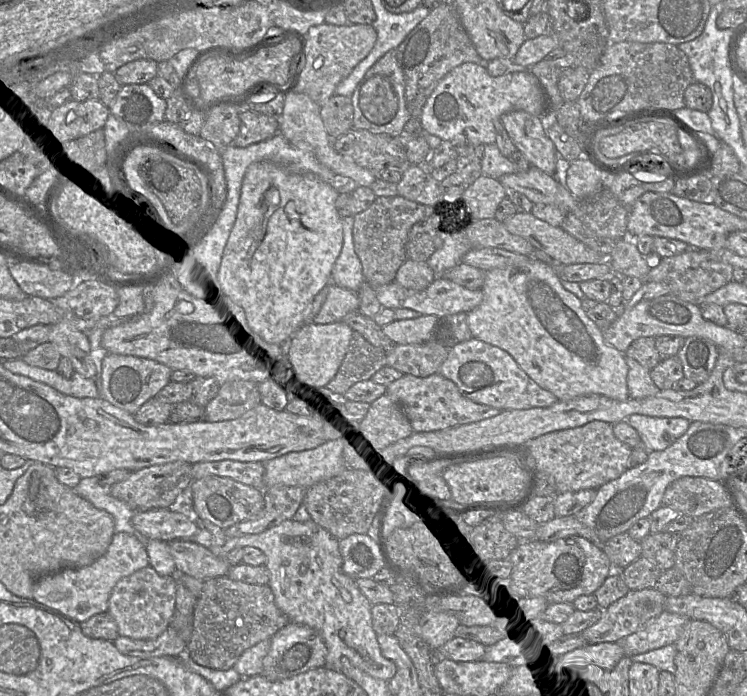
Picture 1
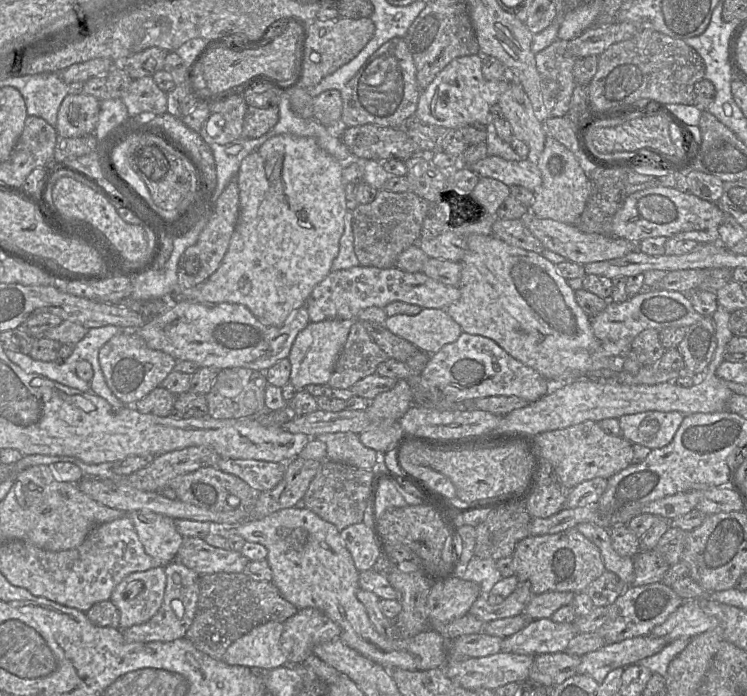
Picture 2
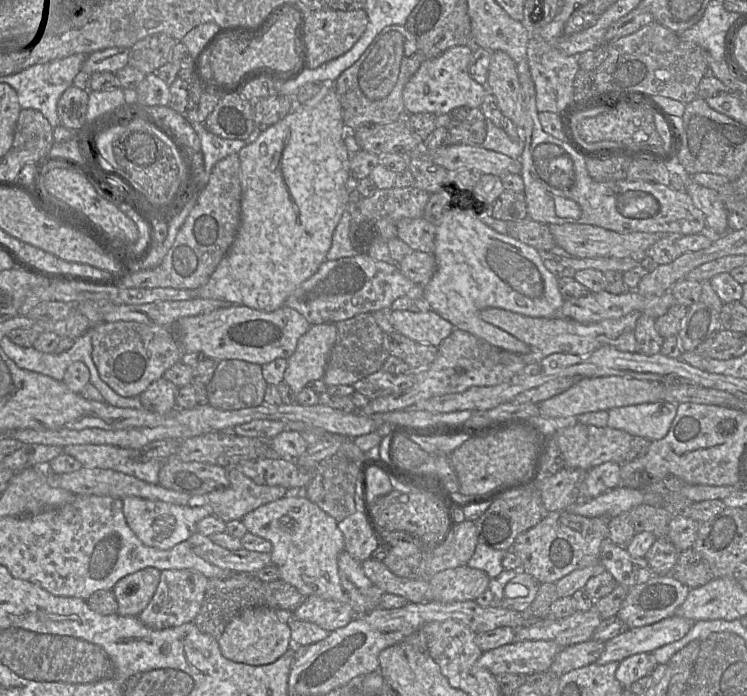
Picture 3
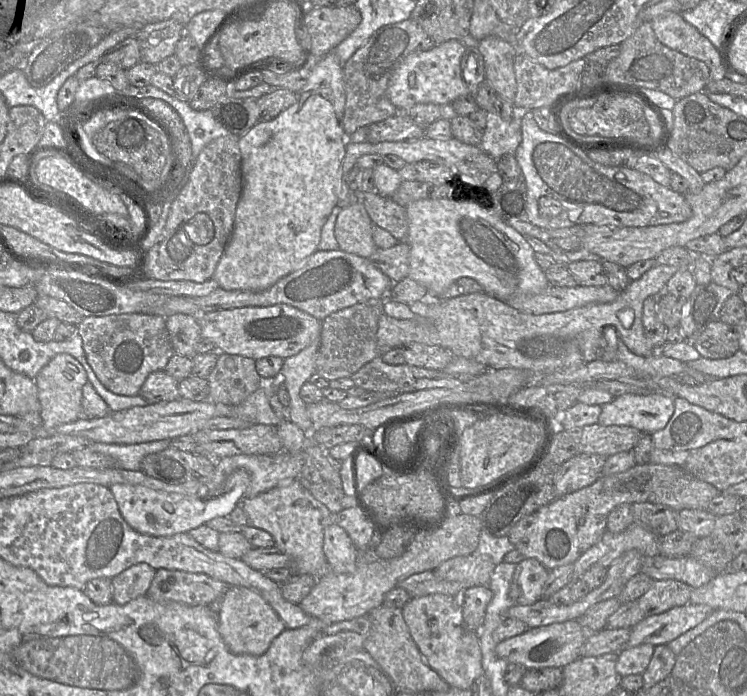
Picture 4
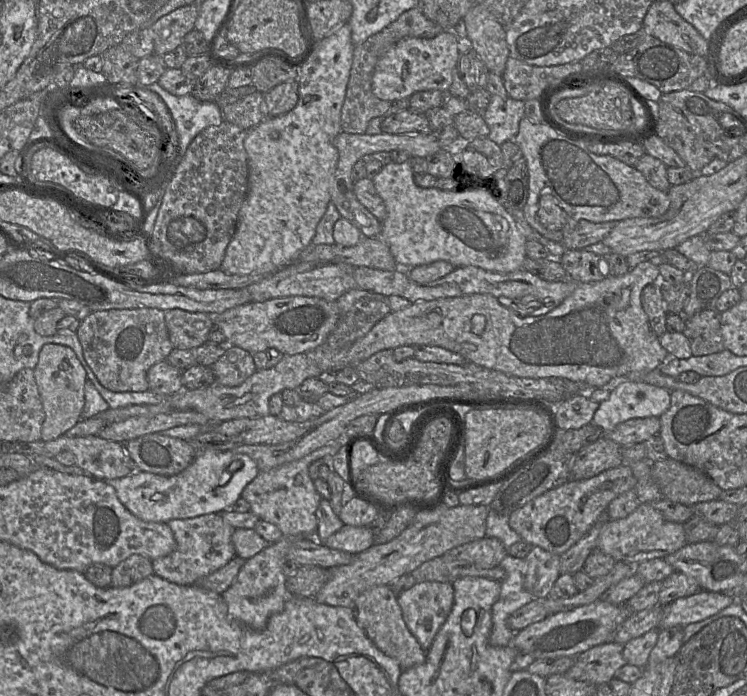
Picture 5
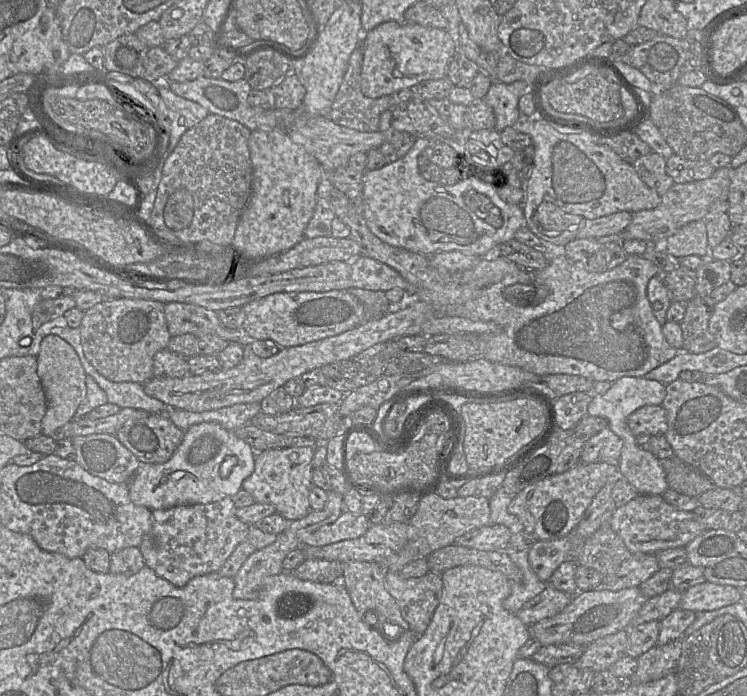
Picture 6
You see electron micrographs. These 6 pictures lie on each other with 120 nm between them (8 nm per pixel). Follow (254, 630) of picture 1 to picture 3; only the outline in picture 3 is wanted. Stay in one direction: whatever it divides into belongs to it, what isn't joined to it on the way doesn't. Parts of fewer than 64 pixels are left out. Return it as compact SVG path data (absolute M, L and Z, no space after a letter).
M232 574L225 579L208 579L201 608L193 623L202 633L218 640L231 620L247 608L264 606L290 613L303 604L306 598L295 587L281 579L263 582L254 574Z

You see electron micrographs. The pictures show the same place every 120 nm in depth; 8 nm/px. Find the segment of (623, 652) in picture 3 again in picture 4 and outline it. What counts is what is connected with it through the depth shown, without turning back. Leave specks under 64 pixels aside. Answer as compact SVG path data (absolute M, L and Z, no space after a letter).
M687 603L660 614L647 616L631 628L625 647L641 644L667 645L697 626L713 611L713 608L705 604Z

